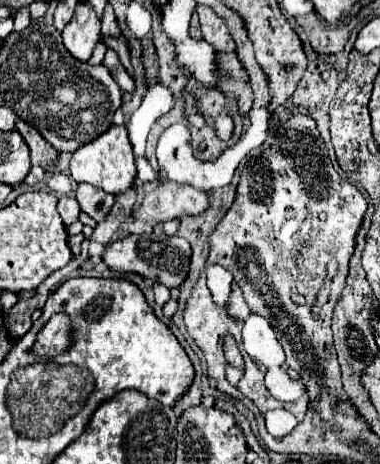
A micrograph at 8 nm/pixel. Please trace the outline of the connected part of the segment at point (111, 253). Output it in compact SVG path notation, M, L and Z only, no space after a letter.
M128 235L124 239L118 239L110 245L106 245L104 255L102 255L104 263L110 269L138 273L144 279L166 285L168 289L180 287L186 281L188 269L190 269L190 257L192 257L190 243L178 235L170 235L170 237L156 235L156 241L154 241L154 235Z

